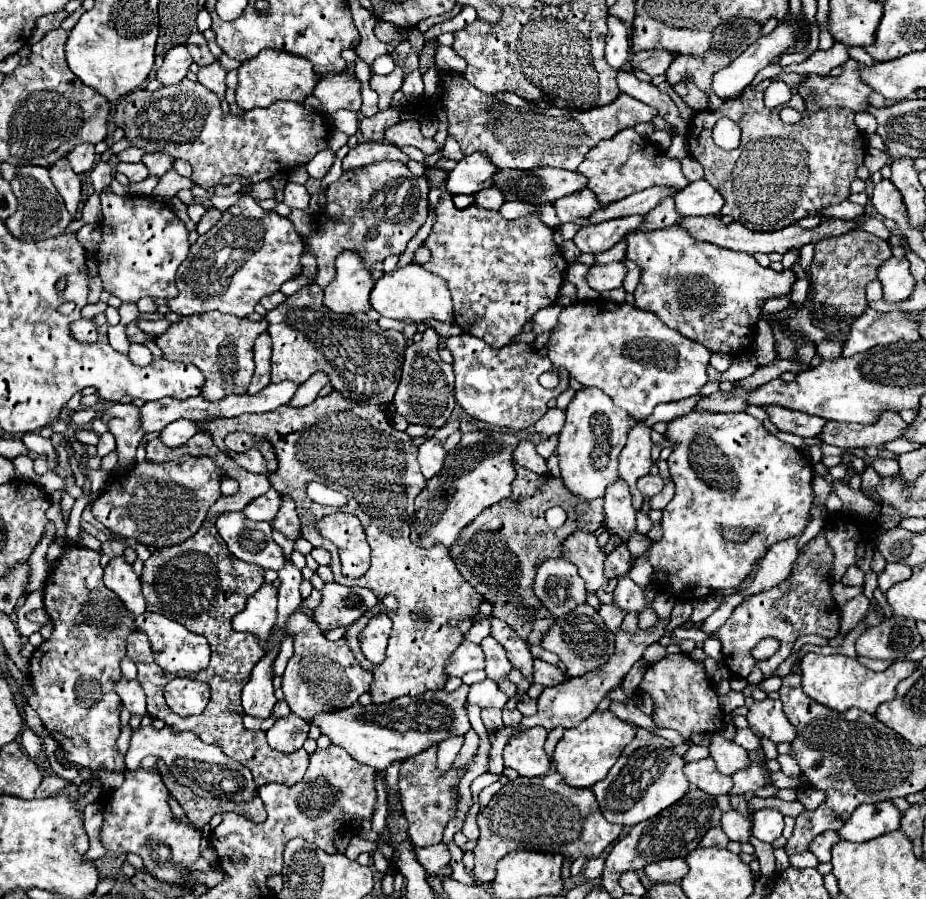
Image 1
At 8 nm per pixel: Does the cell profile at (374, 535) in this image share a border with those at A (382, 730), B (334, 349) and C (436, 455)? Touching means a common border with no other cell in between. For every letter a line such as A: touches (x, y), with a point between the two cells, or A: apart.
A: touches (406, 695)
B: touches (354, 401)
C: touches (419, 465)

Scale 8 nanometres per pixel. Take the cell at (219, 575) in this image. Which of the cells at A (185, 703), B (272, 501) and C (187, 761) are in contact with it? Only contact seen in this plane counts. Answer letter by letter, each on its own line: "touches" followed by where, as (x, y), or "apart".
A: touches (174, 711)
B: touches (256, 497)
C: touches (221, 749)

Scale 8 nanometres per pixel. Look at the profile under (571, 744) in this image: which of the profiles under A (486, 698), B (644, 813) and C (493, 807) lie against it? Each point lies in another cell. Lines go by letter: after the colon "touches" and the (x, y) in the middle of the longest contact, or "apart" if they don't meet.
A: apart
B: touches (607, 772)
C: touches (568, 783)

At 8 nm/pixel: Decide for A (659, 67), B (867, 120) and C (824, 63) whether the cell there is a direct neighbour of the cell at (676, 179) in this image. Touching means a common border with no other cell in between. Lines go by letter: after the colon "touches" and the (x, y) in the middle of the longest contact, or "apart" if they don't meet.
A: apart
B: apart
C: apart

